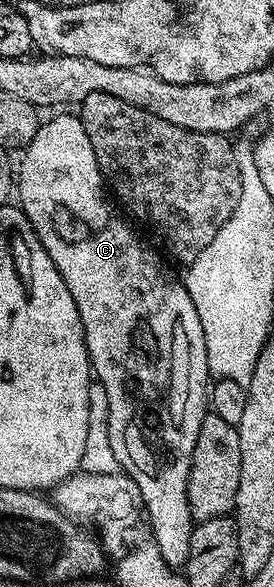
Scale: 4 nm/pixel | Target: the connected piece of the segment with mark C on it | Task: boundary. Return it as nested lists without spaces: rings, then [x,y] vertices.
[[[66,113],[51,114],[54,116],[47,123],[45,120],[39,126],[36,137],[32,137],[32,141],[21,152],[22,164],[19,167],[17,164],[16,167],[16,203],[28,217],[36,237],[40,237],[40,245],[44,245],[44,249],[48,249],[48,257],[52,257],[52,265],[56,265],[56,269],[60,269],[60,277],[64,277],[64,285],[68,285],[68,293],[72,293],[72,301],[76,301],[76,309],[80,313],[80,321],[84,325],[84,337],[86,338],[86,348],[90,354],[93,378],[102,383],[108,393],[108,441],[112,441],[112,453],[116,453],[119,468],[129,475],[132,481],[136,481],[136,485],[140,489],[144,515],[148,523],[150,519],[149,534],[154,539],[155,545],[159,547],[160,555],[170,568],[182,569],[186,566],[188,545],[192,541],[195,524],[194,518],[190,516],[190,506],[188,505],[188,473],[192,465],[192,453],[196,449],[196,437],[200,437],[200,425],[208,413],[208,384],[212,379],[208,369],[208,357],[204,349],[204,329],[200,329],[200,317],[196,313],[196,305],[192,305],[192,297],[188,297],[185,282],[179,276],[177,279],[166,268],[167,260],[161,254],[158,256],[114,212],[115,204],[104,186],[102,170],[98,167],[96,153],[92,153],[92,141],[88,141],[88,133],[84,133],[81,118],[77,114],[62,114]]]

